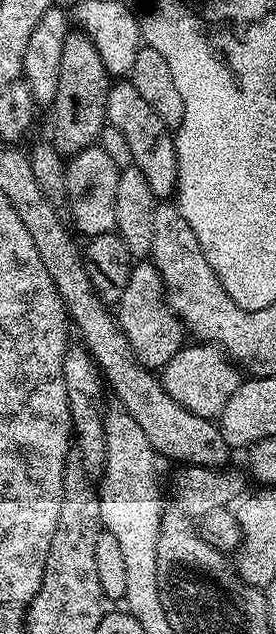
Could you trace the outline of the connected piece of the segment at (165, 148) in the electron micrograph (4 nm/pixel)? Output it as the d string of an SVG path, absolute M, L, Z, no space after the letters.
M118 79L111 84L106 103L106 120L116 127L116 131L123 133L132 151L134 166L144 174L144 179L148 179L148 187L152 187L155 198L173 198L178 188L178 164L172 131L164 119L160 119L160 115L148 107L148 102L129 79Z

